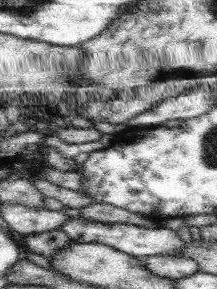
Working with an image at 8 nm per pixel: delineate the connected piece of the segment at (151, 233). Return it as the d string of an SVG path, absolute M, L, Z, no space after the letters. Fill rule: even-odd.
M81 216L70 219L65 219L58 229L64 232L71 241L97 244L106 244L119 252L124 252L129 256L137 259L142 257L150 257L155 255L173 255L176 250L186 245L187 242L181 241L175 231L163 226L157 228L145 228L142 226L135 226L133 224L125 223L103 223L83 219Z

